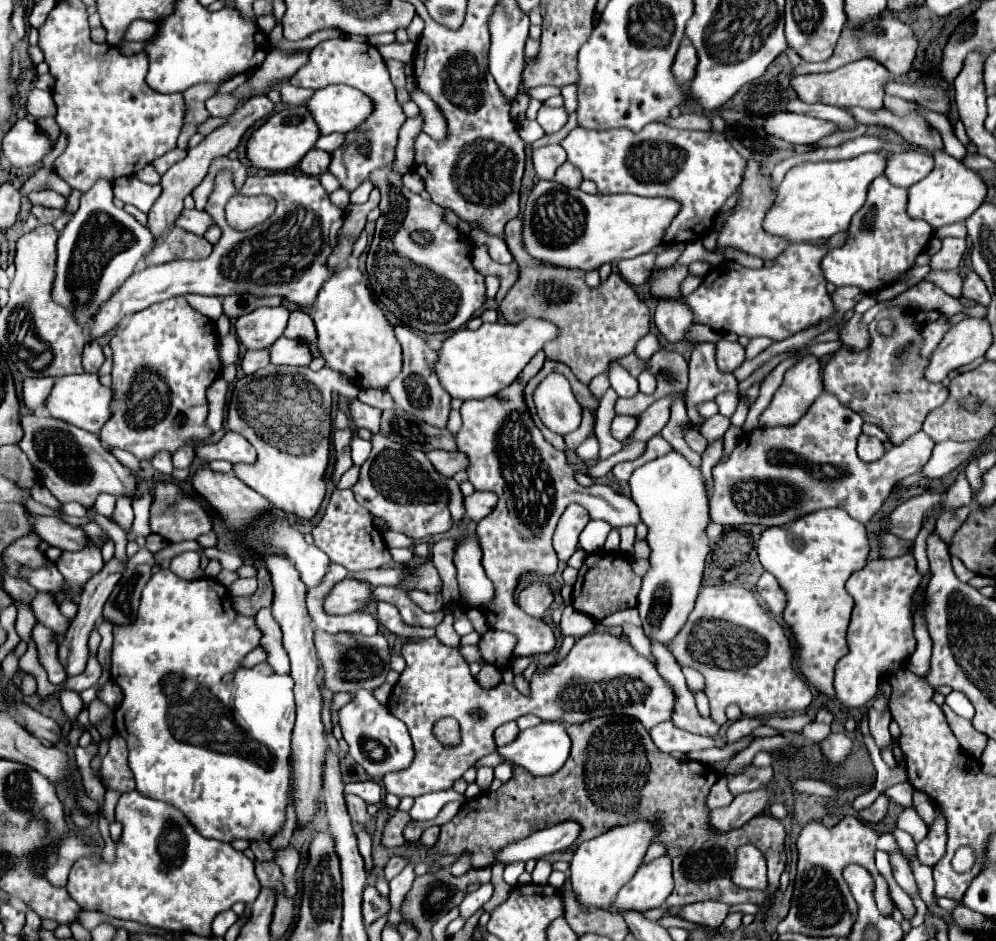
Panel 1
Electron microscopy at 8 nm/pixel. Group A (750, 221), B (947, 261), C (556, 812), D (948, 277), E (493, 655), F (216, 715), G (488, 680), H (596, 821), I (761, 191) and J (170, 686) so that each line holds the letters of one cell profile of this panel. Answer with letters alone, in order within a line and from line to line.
A I
B
C H
D
E
F J
G

